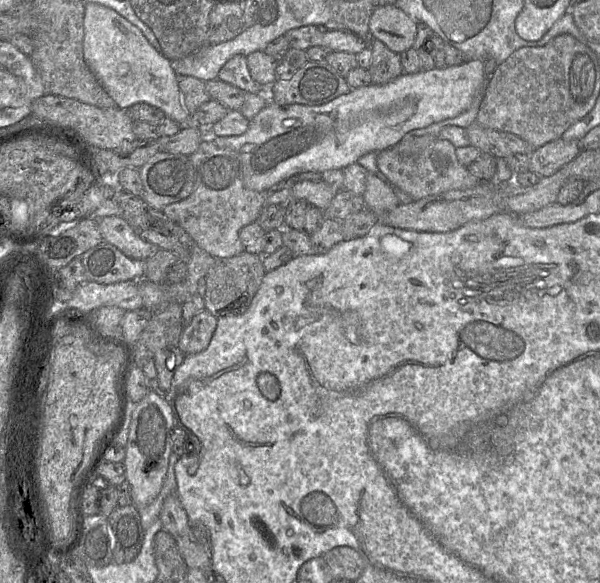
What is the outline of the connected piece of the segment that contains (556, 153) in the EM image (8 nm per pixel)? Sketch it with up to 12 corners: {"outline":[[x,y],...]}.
{"outline":[[557,139],[530,154],[527,170],[548,177],[579,153],[579,141]]}

